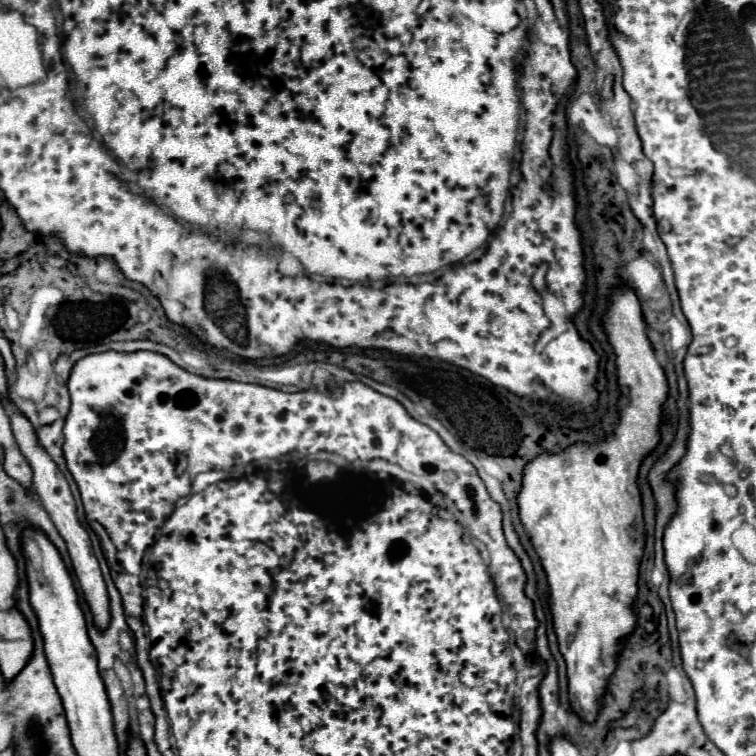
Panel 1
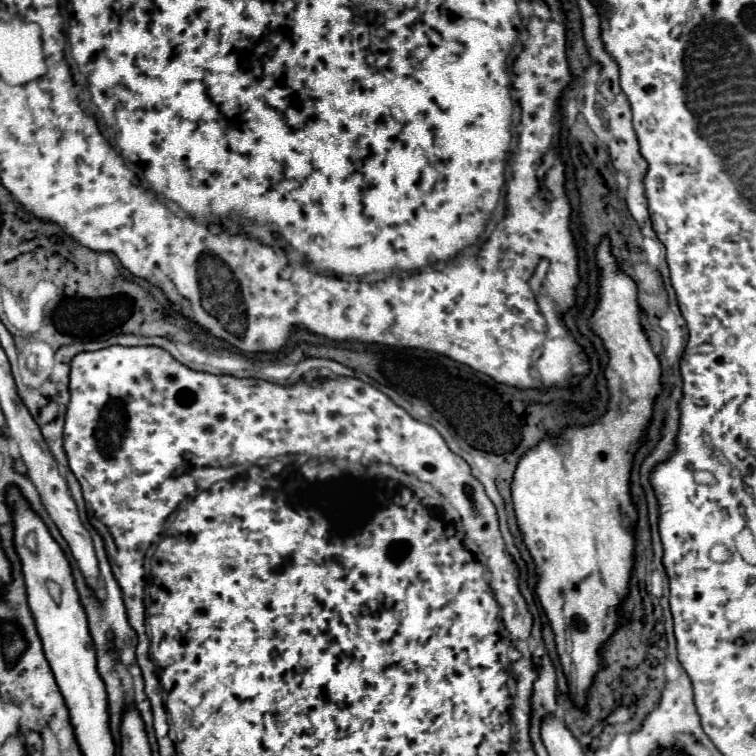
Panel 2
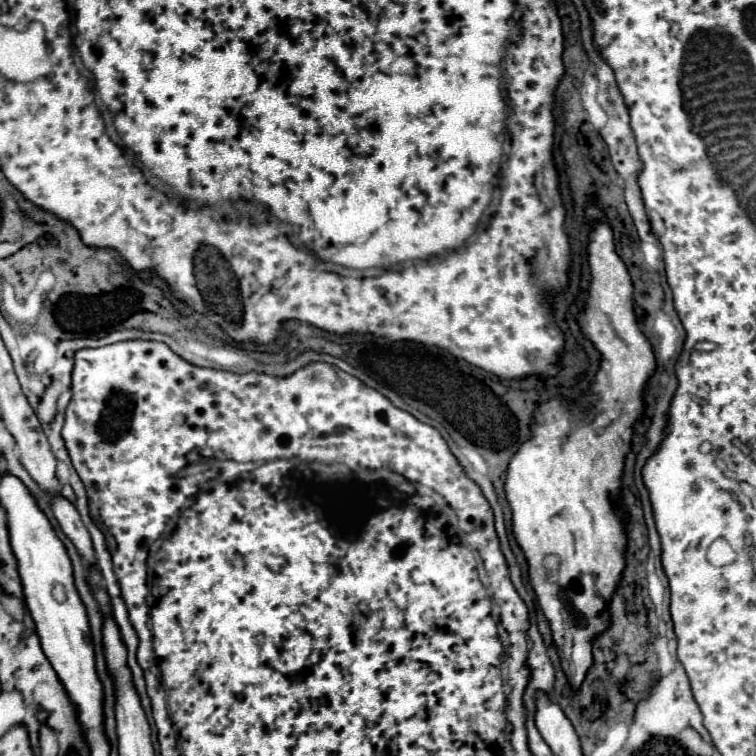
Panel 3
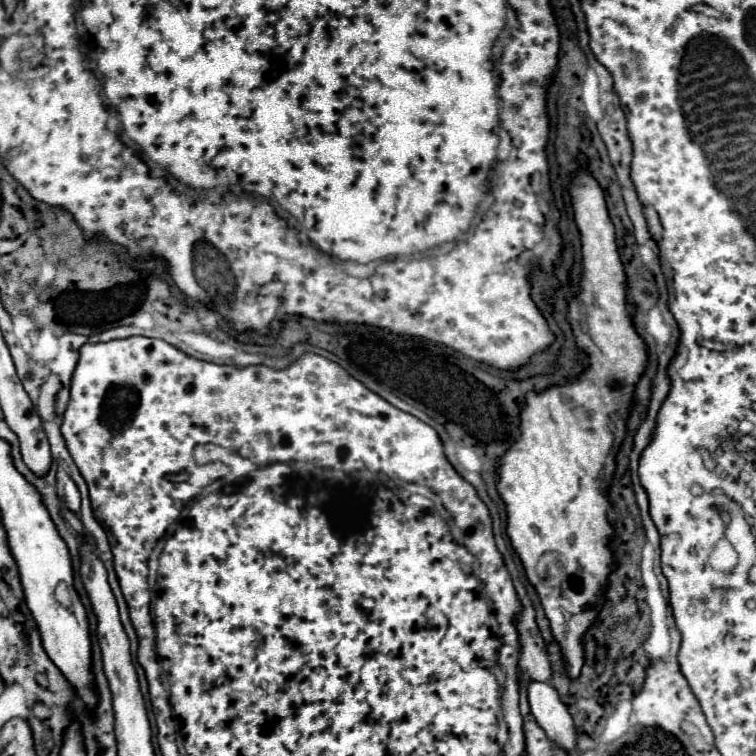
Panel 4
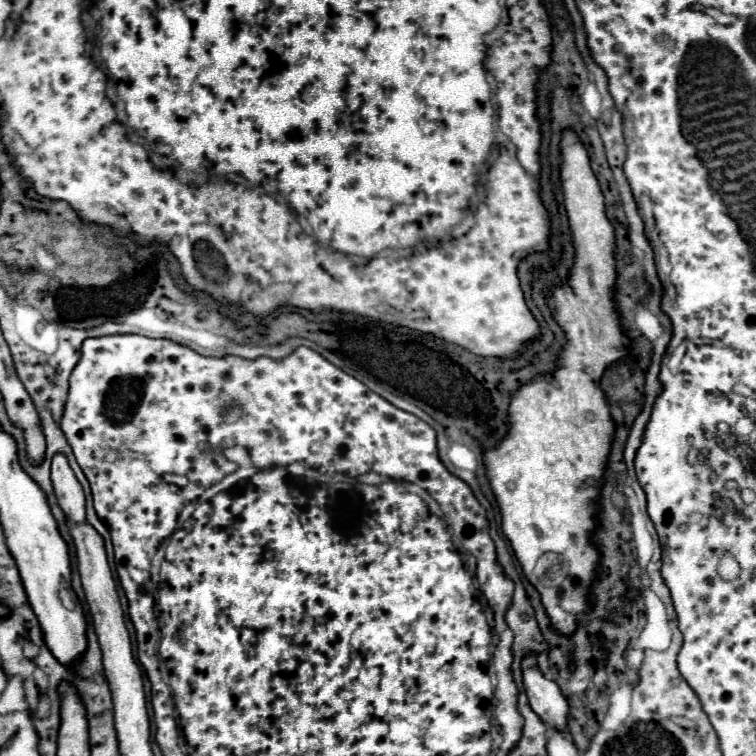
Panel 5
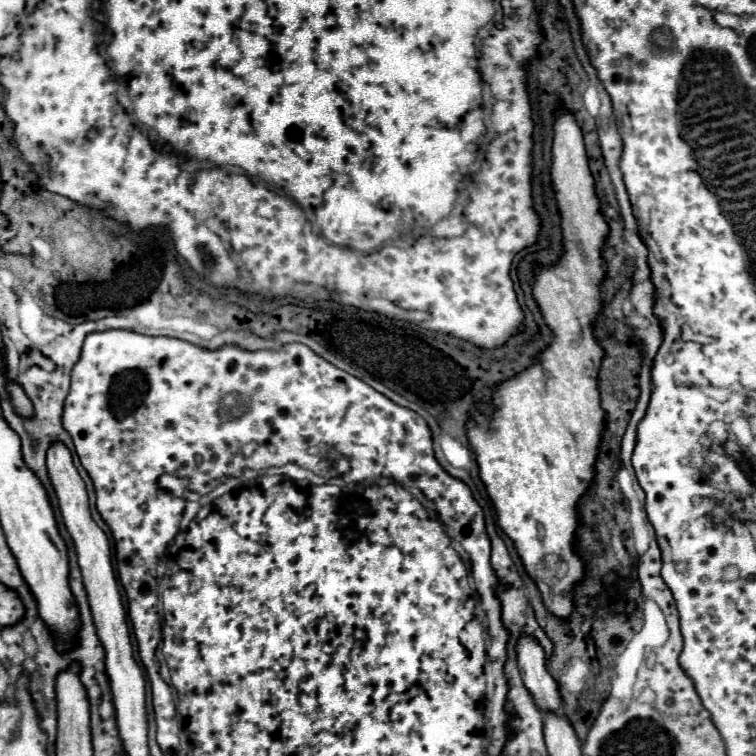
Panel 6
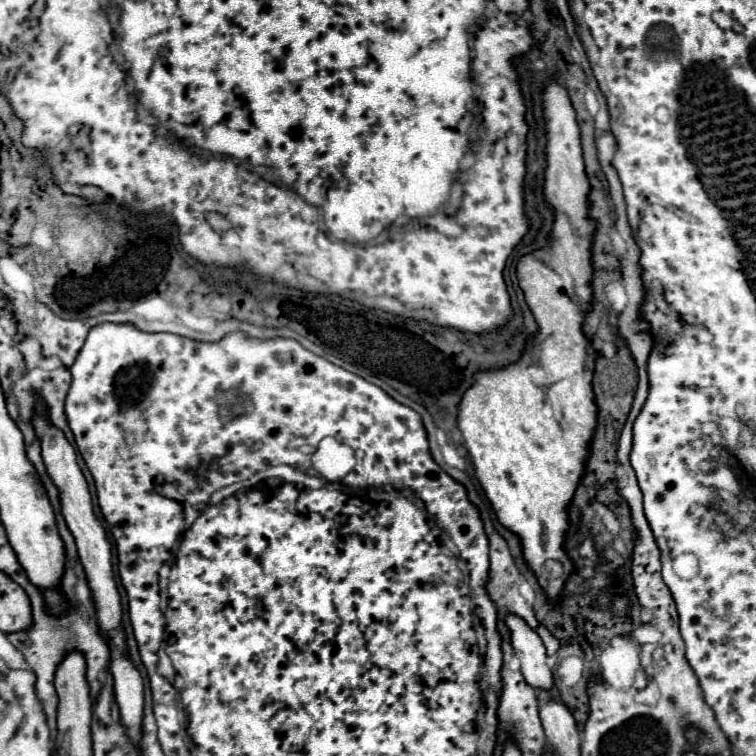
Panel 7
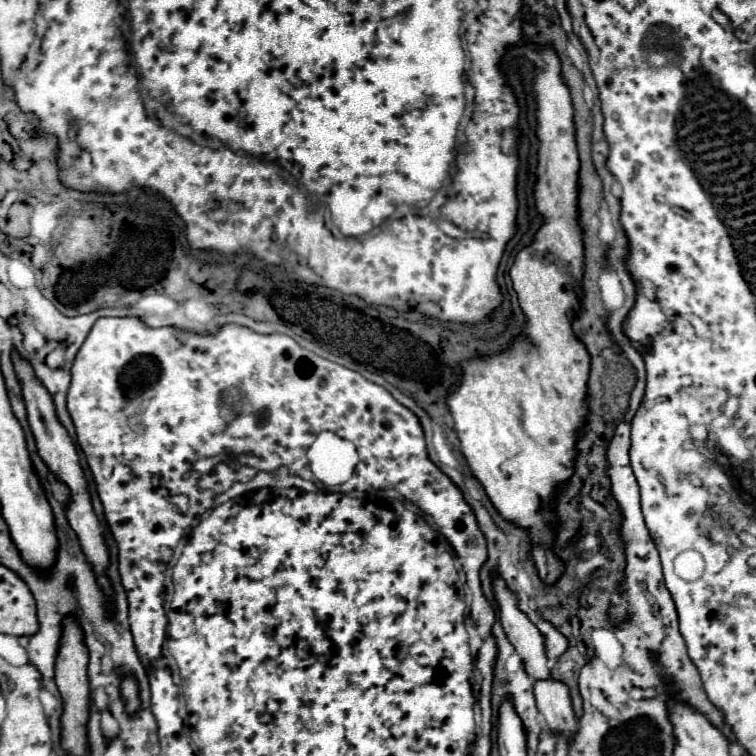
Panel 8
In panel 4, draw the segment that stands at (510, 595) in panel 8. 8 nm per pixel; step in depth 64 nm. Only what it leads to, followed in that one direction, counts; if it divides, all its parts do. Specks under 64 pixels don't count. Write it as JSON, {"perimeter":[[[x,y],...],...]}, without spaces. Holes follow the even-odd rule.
{"perimeter":[[[530,682],[528,702],[536,722],[544,728],[546,736],[574,754],[572,750],[576,750],[576,730],[566,704],[558,696],[558,690],[548,682]]]}

